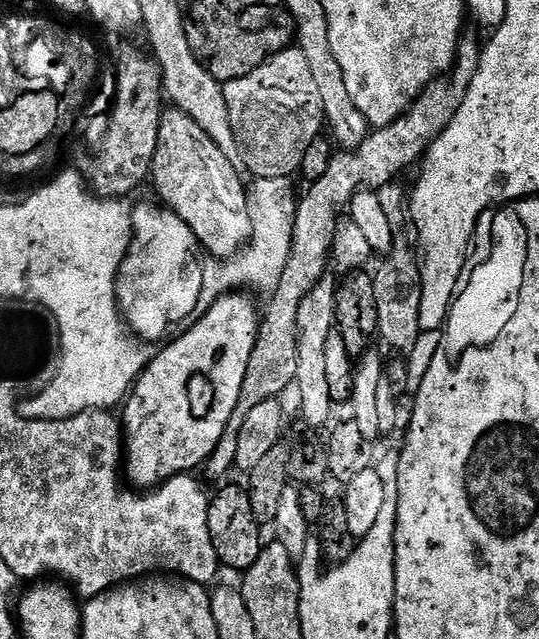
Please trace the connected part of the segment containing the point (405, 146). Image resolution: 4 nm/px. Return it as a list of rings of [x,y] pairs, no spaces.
[[[462,33],[461,43],[457,45],[457,58],[448,74],[436,78],[392,124],[374,129],[358,150],[334,153],[325,175],[308,183],[309,191],[300,195],[287,268],[283,270],[277,289],[272,291],[273,300],[263,310],[263,317],[257,328],[255,348],[251,352],[251,360],[247,360],[247,376],[243,376],[243,392],[239,392],[239,404],[235,404],[235,412],[232,413],[215,452],[203,467],[203,472],[206,472],[211,481],[225,477],[235,468],[240,431],[254,408],[263,404],[263,400],[280,399],[281,393],[296,383],[299,372],[299,306],[303,304],[304,297],[326,277],[325,265],[330,265],[331,262],[337,224],[342,221],[353,198],[362,188],[394,181],[401,176],[397,174],[403,173],[408,166],[416,167],[433,147],[435,139],[447,128],[447,124],[451,124],[455,112],[459,112],[467,96],[467,88],[471,88],[471,80],[475,80],[483,49],[482,43],[477,43],[476,36],[469,33]]]

